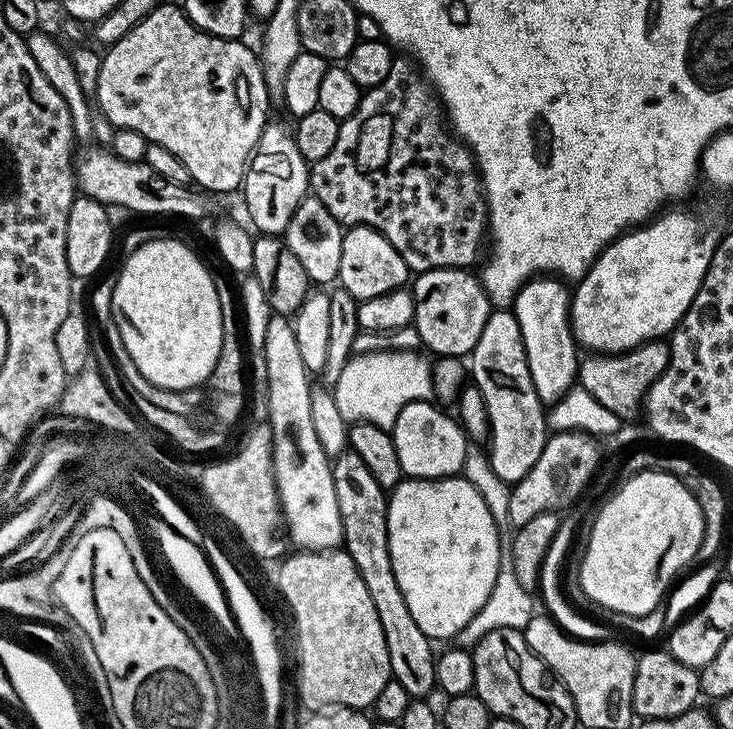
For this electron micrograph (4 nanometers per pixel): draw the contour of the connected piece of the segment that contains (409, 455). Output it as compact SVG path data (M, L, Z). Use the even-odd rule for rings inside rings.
M431 399L415 400L406 406L402 406L402 414L391 428L394 450L398 450L398 462L400 471L405 477L413 480L442 480L446 476L458 476L463 473L464 464L468 460L470 441L457 417L447 416L440 408L432 405Z

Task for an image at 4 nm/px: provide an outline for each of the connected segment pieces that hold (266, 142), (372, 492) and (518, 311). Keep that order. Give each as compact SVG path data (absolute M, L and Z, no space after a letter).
M265 123L258 150L252 153L248 168L244 172L244 204L248 207L248 216L252 219L251 227L265 236L280 236L290 226L294 210L298 210L304 197L309 195L308 161L298 154L295 135L284 124Z
M346 450L335 457L332 465L332 477L334 478L334 494L338 494L338 514L342 518L343 551L354 558L354 566L358 566L358 574L362 574L362 582L366 582L366 590L370 590L370 598L374 601L372 612L382 622L382 634L386 638L386 650L390 654L390 670L392 679L402 682L402 686L408 691L409 697L431 697L433 688L437 687L436 662L434 659L433 641L429 640L422 630L418 630L418 622L414 622L414 614L410 614L410 606L406 606L406 598L402 598L402 590L398 590L398 578L394 578L394 566L390 562L390 538L388 537L388 496L386 489L374 482L374 474L366 470L366 462L358 458L358 454Z
M548 274L527 280L510 305L510 311L518 318L518 326L522 330L526 362L530 366L530 382L534 382L538 398L546 406L556 405L578 380L578 345L568 324L571 305L569 285L563 279Z

